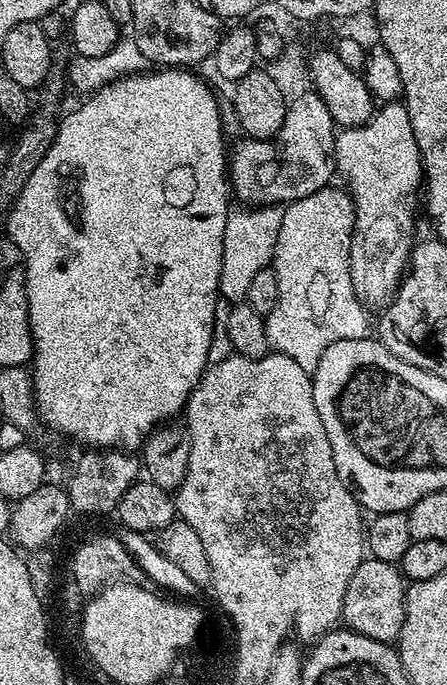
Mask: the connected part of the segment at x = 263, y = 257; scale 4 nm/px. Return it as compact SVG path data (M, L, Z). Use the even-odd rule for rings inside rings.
M281 205L250 206L231 209L223 235L223 266L219 272L220 296L227 302L241 303L248 297L251 280L259 270L271 265L277 246L284 208Z

